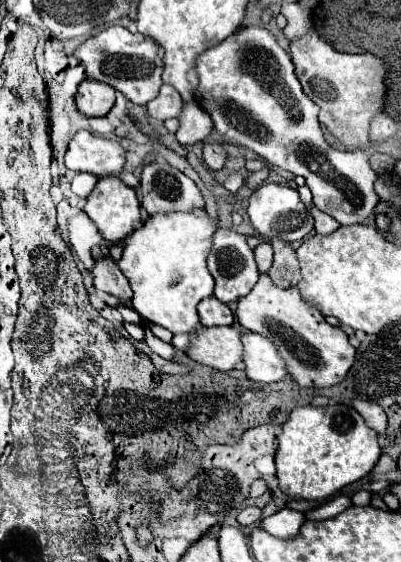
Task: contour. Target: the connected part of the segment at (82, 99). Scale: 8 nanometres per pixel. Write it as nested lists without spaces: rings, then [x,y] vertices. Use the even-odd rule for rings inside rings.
[[[78,86],[76,104],[84,116],[106,116],[114,106],[114,96],[112,86]]]

